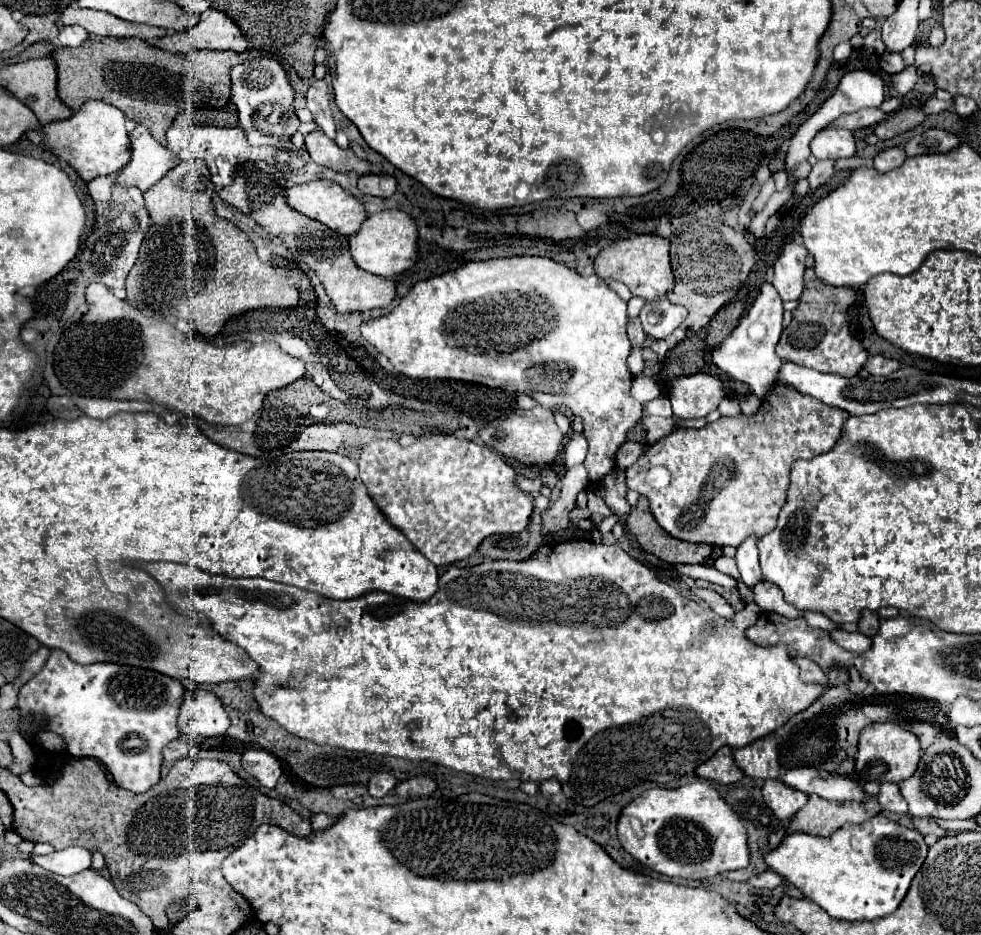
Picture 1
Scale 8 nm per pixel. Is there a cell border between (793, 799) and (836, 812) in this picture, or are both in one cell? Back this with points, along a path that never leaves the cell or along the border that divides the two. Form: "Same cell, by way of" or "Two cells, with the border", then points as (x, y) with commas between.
Two cells, with the border (789, 820), (792, 819), (792, 817), (801, 808), (803, 808), (803, 806), (805, 806), (808, 800), (808, 795)

